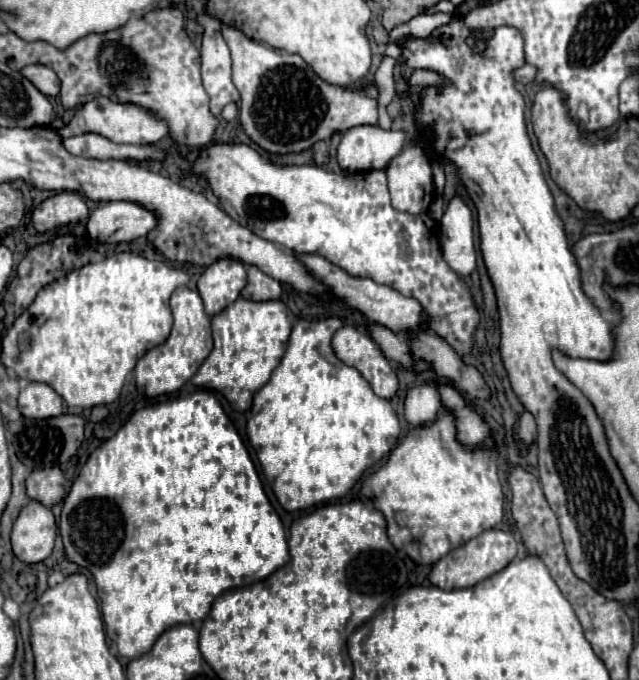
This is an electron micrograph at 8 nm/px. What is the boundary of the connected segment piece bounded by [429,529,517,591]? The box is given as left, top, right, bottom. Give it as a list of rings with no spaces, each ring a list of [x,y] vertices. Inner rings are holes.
[[[487,529],[483,531],[479,537],[467,541],[463,547],[453,549],[451,553],[447,553],[443,559],[439,559],[431,573],[429,573],[429,581],[443,589],[443,591],[451,591],[451,589],[463,589],[463,587],[473,587],[475,583],[487,579],[489,575],[505,569],[513,557],[517,553],[517,543],[513,539],[511,533],[505,533],[501,529]]]

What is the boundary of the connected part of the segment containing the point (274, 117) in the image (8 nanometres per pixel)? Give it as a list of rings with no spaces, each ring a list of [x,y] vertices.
[[[221,27],[233,57],[233,83],[241,93],[239,117],[245,133],[269,153],[297,153],[309,149],[335,131],[377,123],[377,87],[363,93],[325,83],[299,55],[247,39],[235,27]]]

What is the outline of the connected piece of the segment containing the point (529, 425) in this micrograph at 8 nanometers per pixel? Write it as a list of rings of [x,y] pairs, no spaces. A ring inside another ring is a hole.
[[[523,413],[521,417],[519,417],[519,437],[523,439],[523,443],[533,443],[533,439],[535,439],[535,435],[537,435],[537,425],[535,425],[535,419],[531,417],[531,413]]]

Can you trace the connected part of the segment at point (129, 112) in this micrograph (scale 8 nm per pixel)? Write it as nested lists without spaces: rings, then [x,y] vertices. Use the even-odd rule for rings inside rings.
[[[95,97],[83,107],[77,109],[73,121],[65,127],[61,135],[75,135],[75,133],[99,133],[115,143],[129,143],[129,145],[153,145],[167,137],[167,123],[159,121],[155,117],[149,117],[149,113],[137,105],[121,105],[113,103],[107,97]]]

